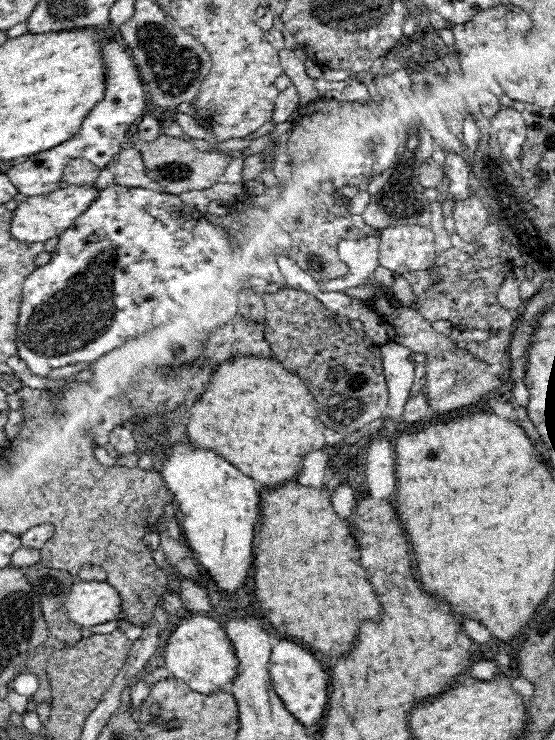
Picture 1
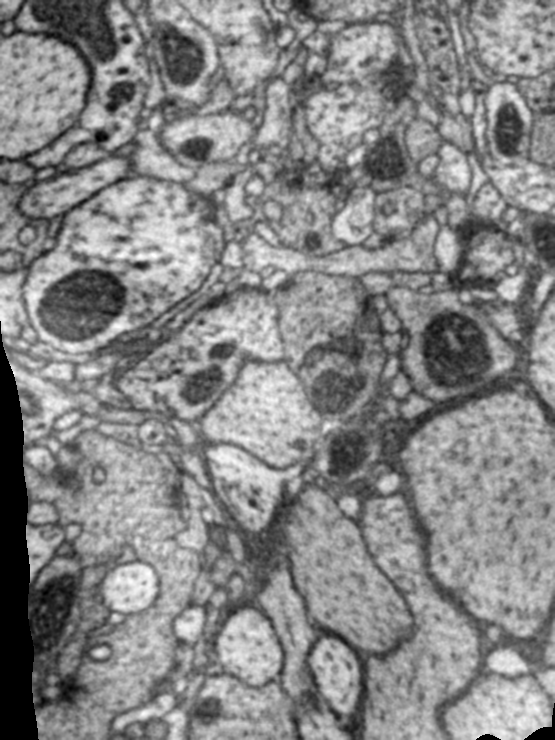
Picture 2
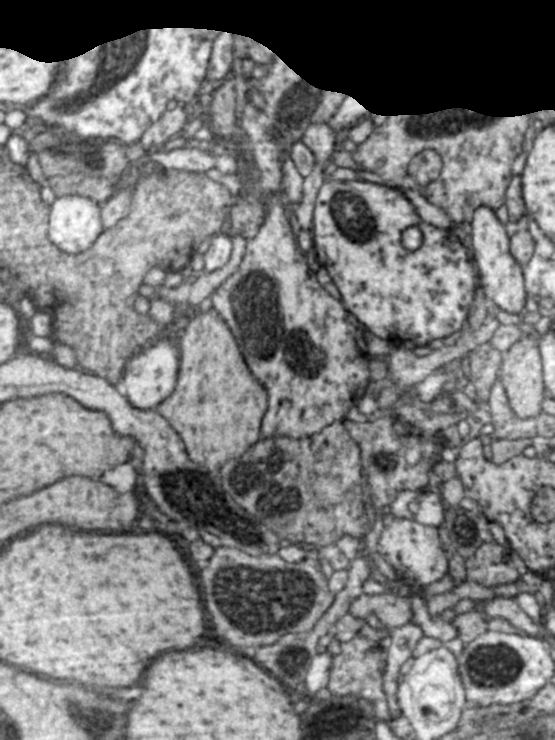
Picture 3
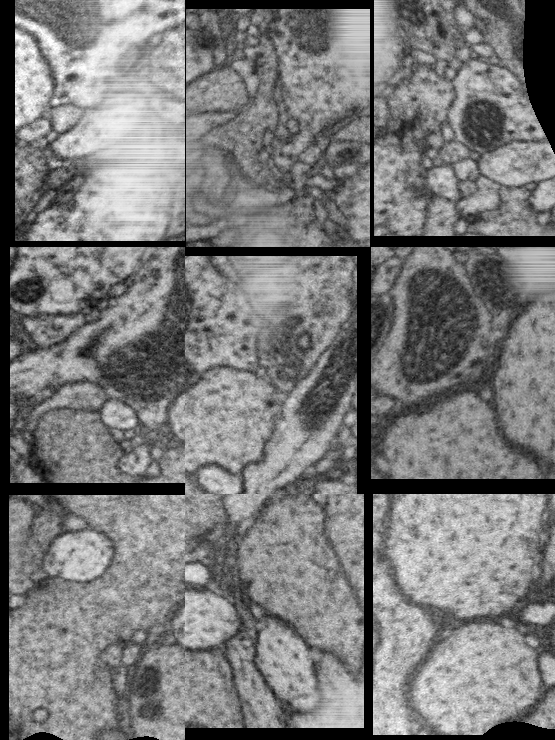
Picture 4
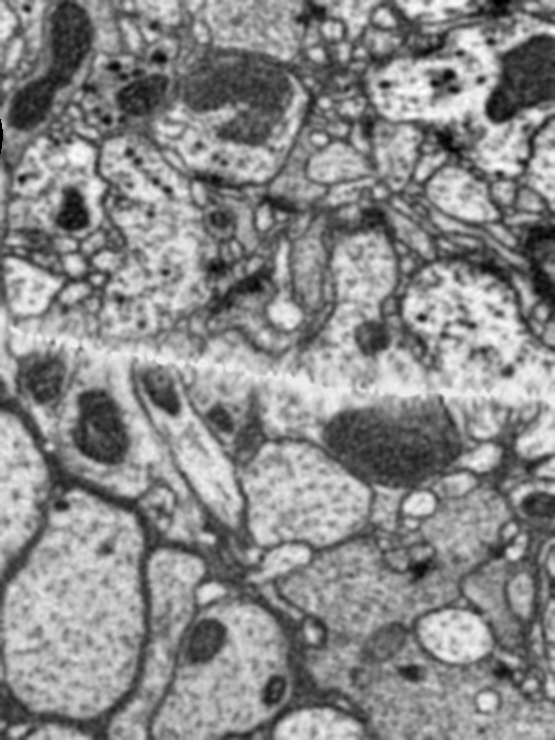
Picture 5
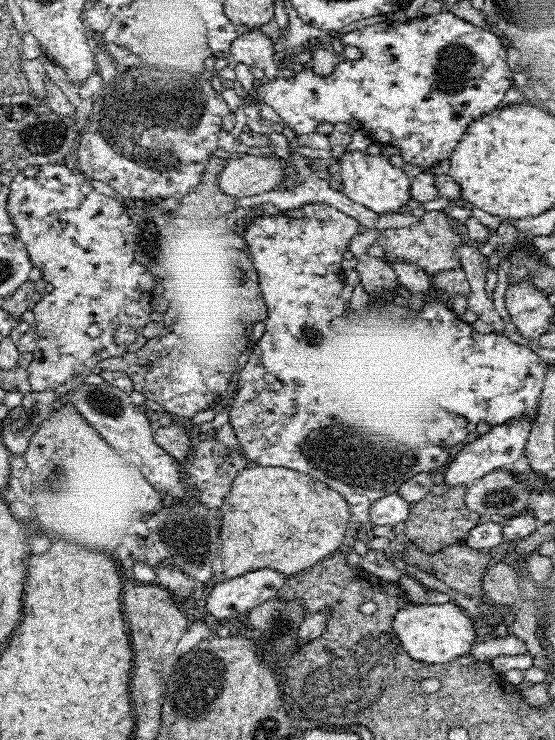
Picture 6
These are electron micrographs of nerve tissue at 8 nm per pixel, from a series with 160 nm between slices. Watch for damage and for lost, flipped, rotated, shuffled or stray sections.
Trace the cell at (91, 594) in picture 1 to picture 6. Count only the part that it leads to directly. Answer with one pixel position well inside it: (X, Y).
(435, 634)

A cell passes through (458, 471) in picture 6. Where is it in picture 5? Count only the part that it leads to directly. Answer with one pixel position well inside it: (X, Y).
(541, 439)

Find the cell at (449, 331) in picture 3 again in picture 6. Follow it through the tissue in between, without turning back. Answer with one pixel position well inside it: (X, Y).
(486, 377)

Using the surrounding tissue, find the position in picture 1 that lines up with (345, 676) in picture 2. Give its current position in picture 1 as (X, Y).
(314, 704)

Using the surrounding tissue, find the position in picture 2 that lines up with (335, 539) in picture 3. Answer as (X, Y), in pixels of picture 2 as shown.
(387, 288)

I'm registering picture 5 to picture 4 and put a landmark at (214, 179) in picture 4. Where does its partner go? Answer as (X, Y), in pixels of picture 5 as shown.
(347, 253)

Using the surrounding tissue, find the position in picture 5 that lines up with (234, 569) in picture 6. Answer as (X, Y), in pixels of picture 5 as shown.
(249, 547)

